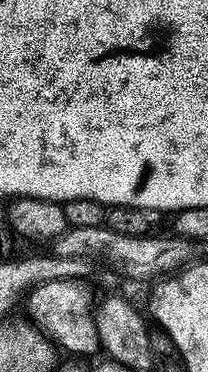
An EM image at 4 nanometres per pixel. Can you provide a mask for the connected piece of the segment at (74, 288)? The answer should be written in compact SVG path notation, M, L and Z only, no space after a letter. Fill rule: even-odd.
M79 278L56 279L52 283L36 287L26 295L28 312L34 318L32 320L56 344L60 344L61 351L69 350L72 353L69 355L72 356L84 356L80 354L92 354L101 349L96 321L93 318L92 290L88 285L87 281Z

